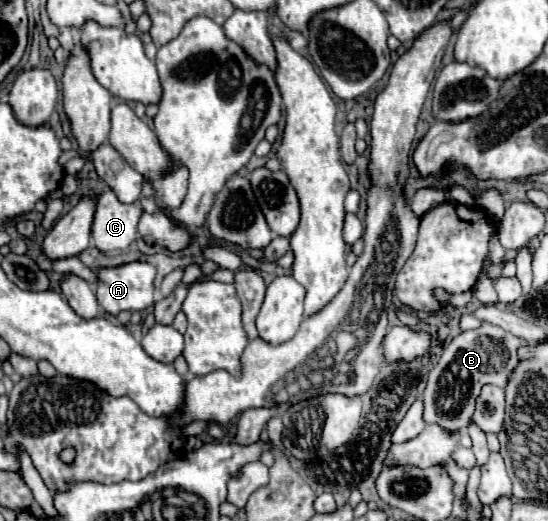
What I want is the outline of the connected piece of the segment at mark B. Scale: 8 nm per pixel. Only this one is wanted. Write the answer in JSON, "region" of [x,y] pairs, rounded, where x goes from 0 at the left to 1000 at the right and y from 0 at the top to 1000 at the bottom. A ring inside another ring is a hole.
{"region":[[[880,620],[872,631],[847,635],[821,655],[807,674],[799,701],[785,712],[774,747],[774,808],[803,812],[810,827],[843,827],[861,812],[869,766],[883,739],[923,743],[927,727],[945,697],[945,670],[956,655],[934,639],[898,624]]]}

